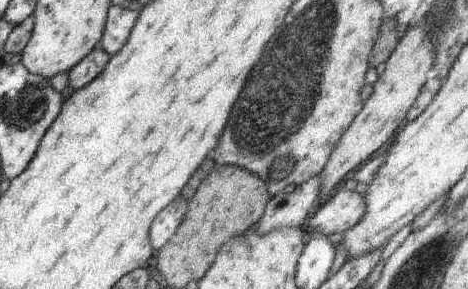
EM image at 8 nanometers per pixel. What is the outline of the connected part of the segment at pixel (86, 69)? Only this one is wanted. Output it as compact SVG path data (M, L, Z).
M100 46L95 48L68 71L68 85L75 90L83 89L103 71L109 60L110 55L105 50Z

